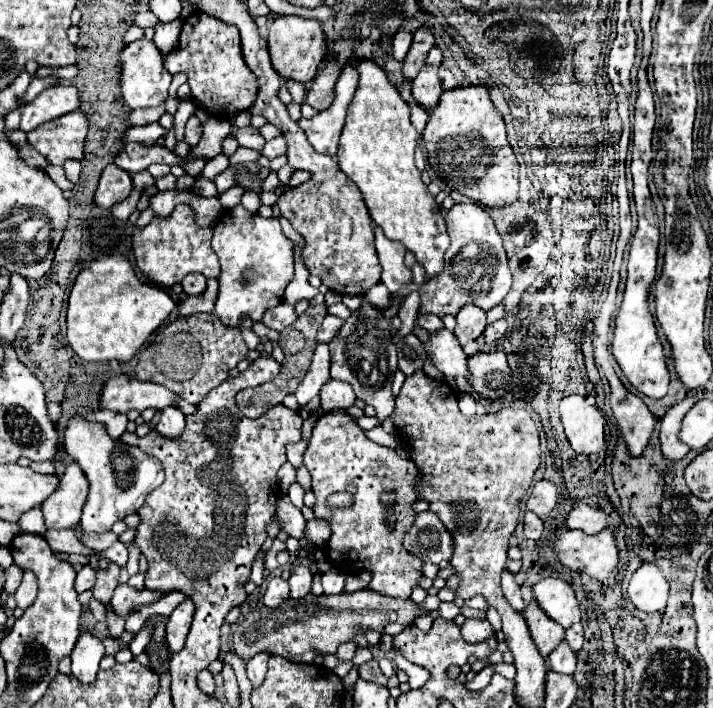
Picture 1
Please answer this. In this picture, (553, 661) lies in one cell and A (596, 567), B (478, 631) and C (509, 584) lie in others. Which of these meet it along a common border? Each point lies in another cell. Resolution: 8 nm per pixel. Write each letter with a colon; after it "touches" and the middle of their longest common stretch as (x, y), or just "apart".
A: apart
B: apart
C: apart

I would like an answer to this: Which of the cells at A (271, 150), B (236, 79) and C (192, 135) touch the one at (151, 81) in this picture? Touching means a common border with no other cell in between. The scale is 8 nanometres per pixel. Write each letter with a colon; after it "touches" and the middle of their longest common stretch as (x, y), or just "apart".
A: apart
B: touches (165, 66)
C: apart

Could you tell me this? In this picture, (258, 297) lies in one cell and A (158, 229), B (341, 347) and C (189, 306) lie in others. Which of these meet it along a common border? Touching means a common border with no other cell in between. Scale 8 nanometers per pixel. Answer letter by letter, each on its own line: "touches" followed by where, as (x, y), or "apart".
A: touches (215, 253)
B: apart
C: touches (217, 295)

